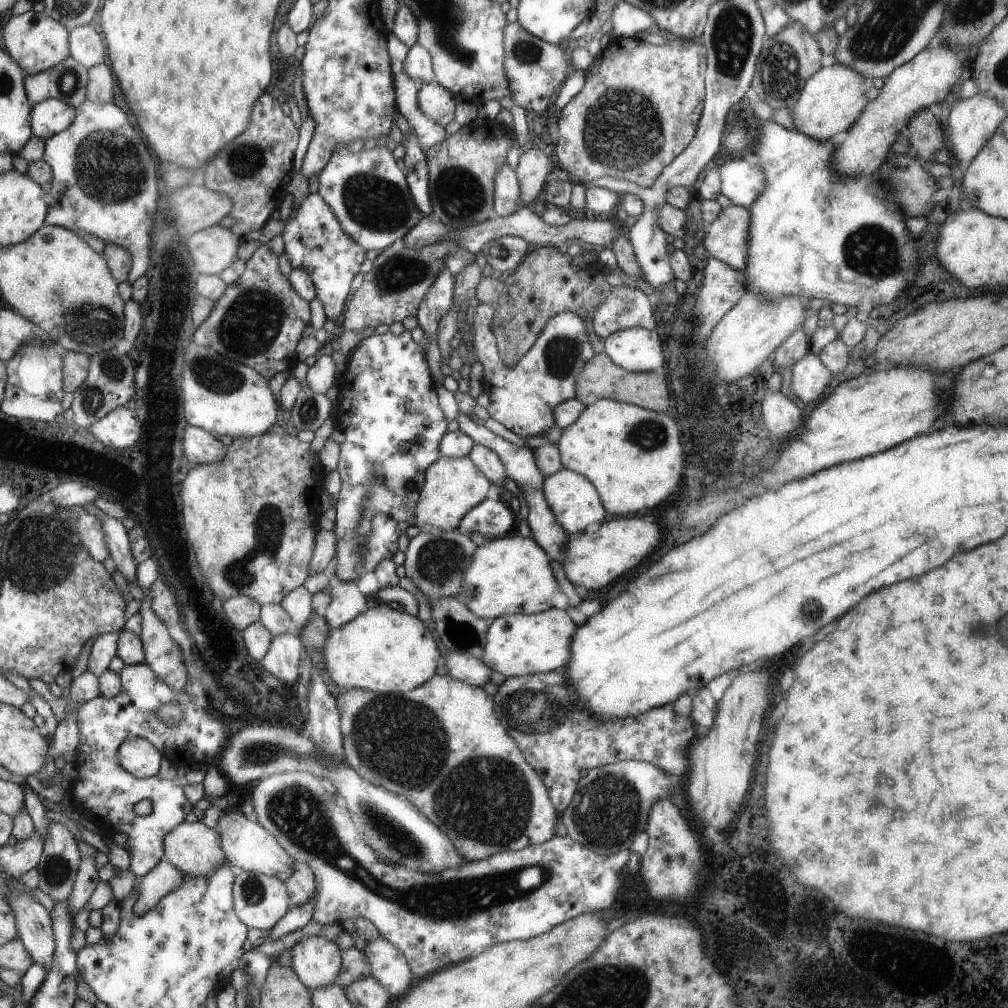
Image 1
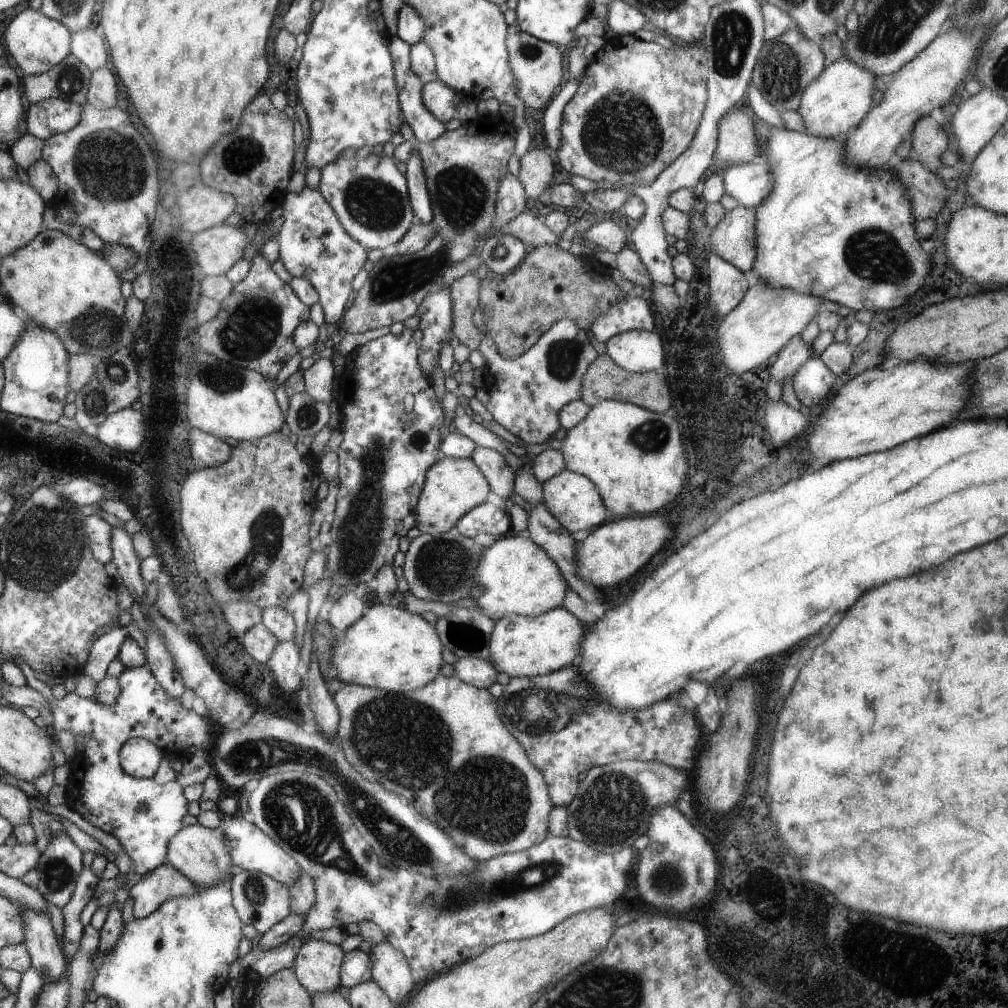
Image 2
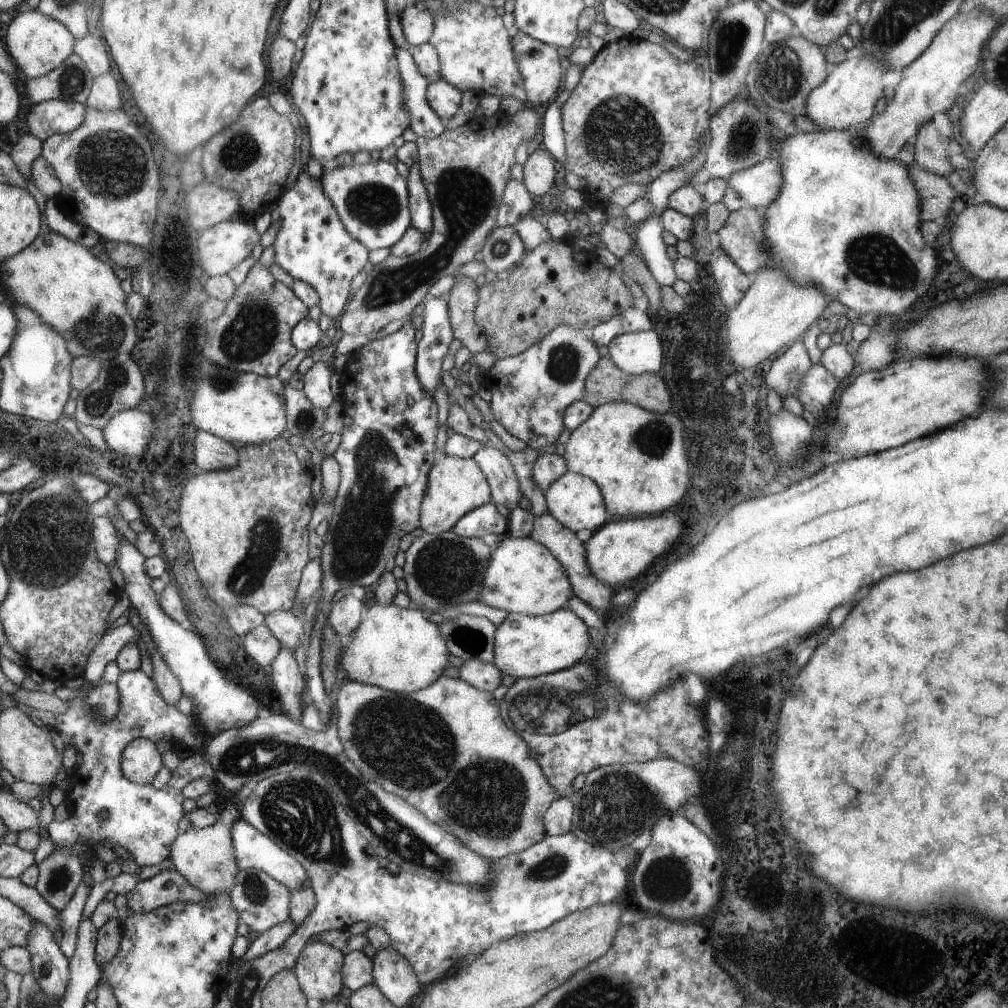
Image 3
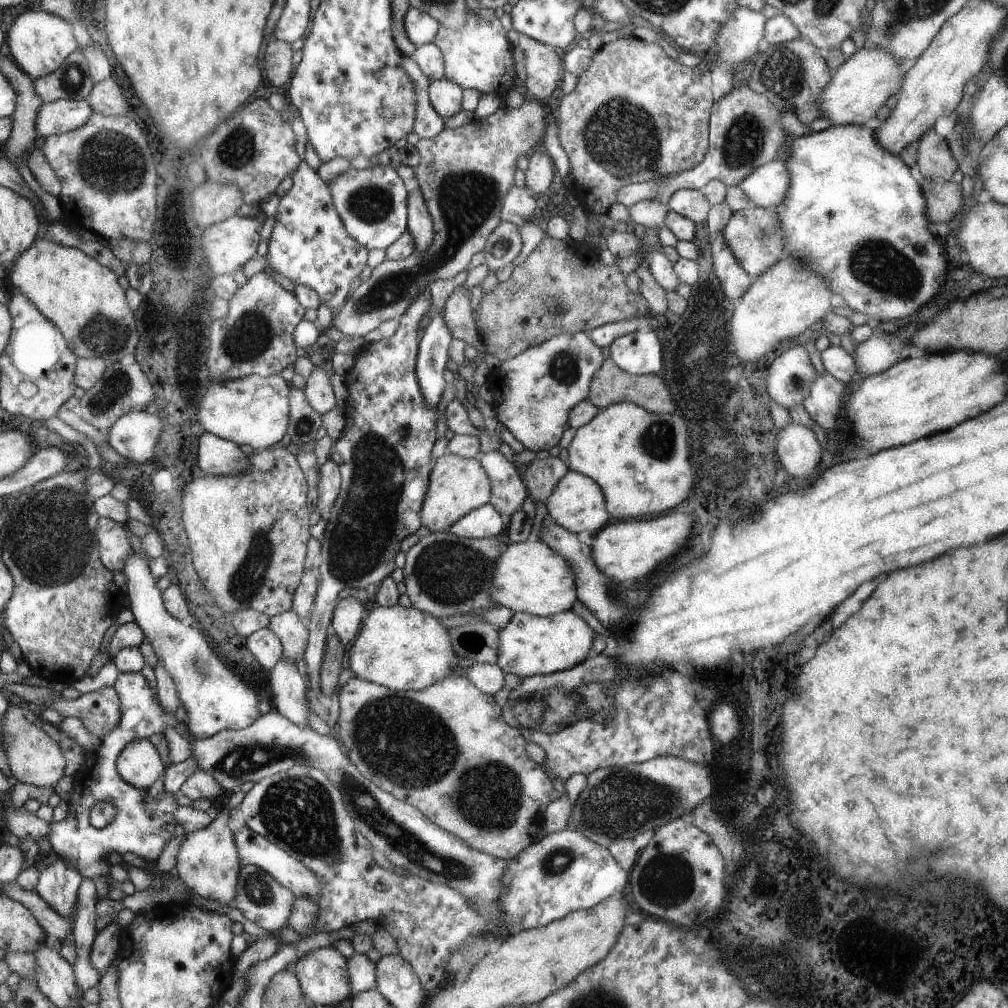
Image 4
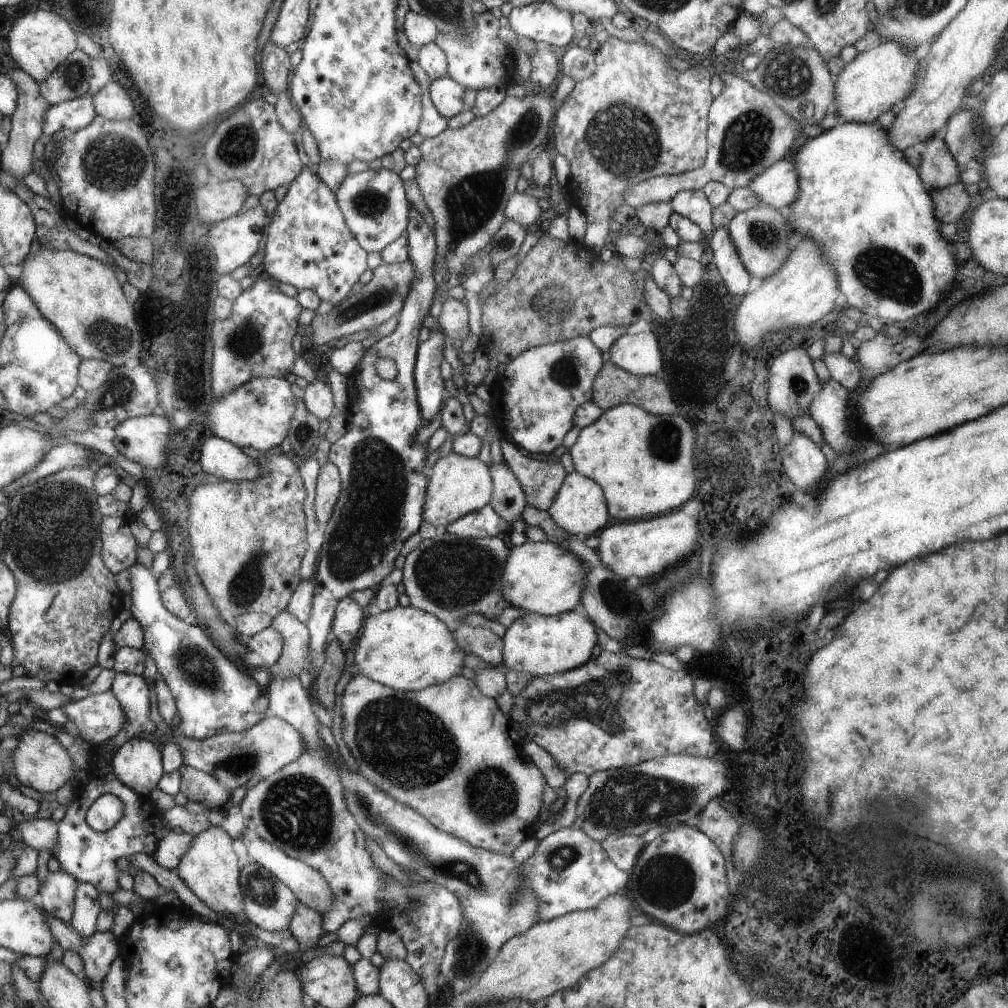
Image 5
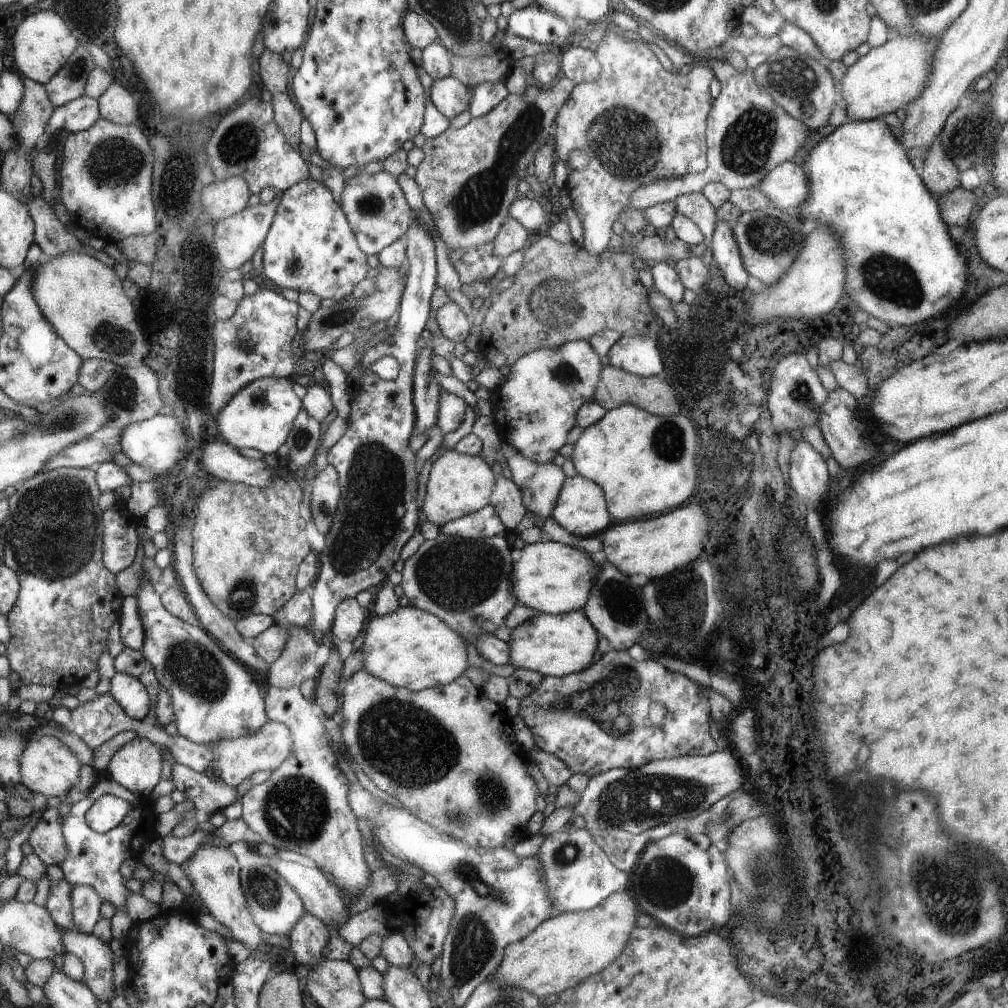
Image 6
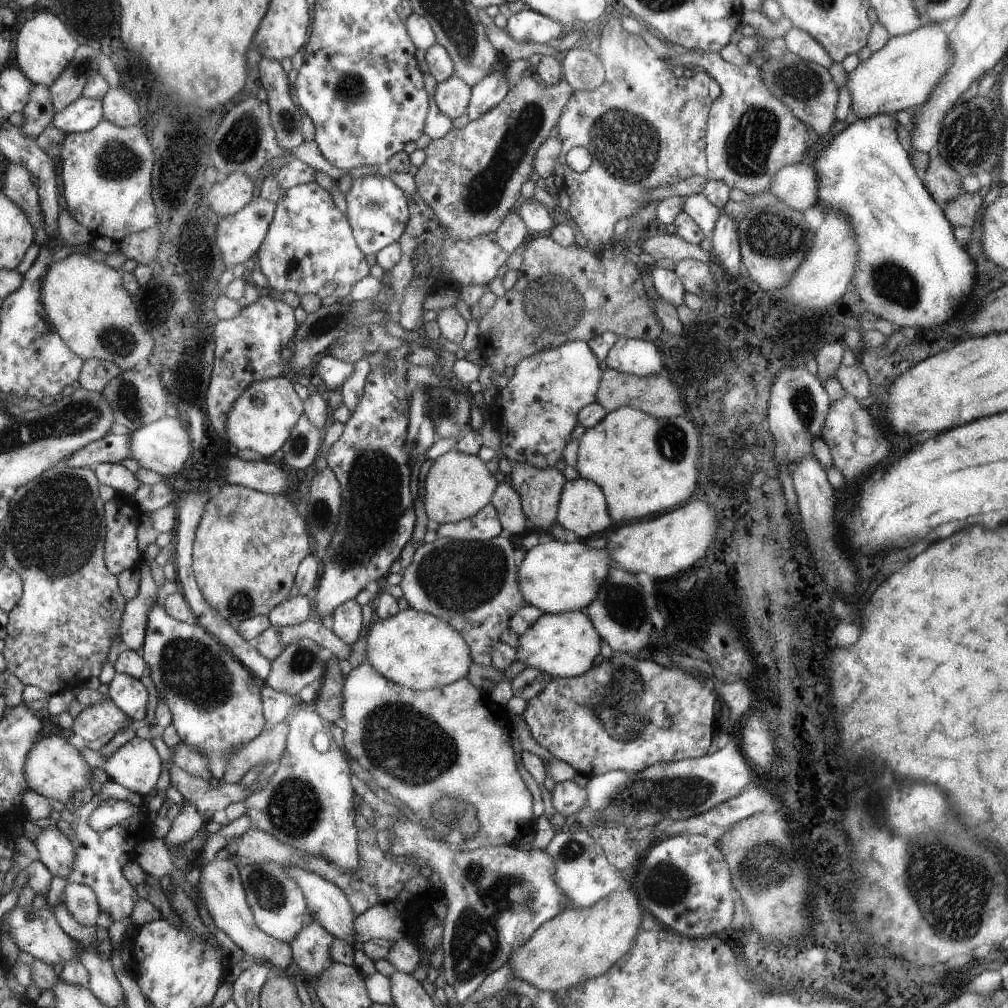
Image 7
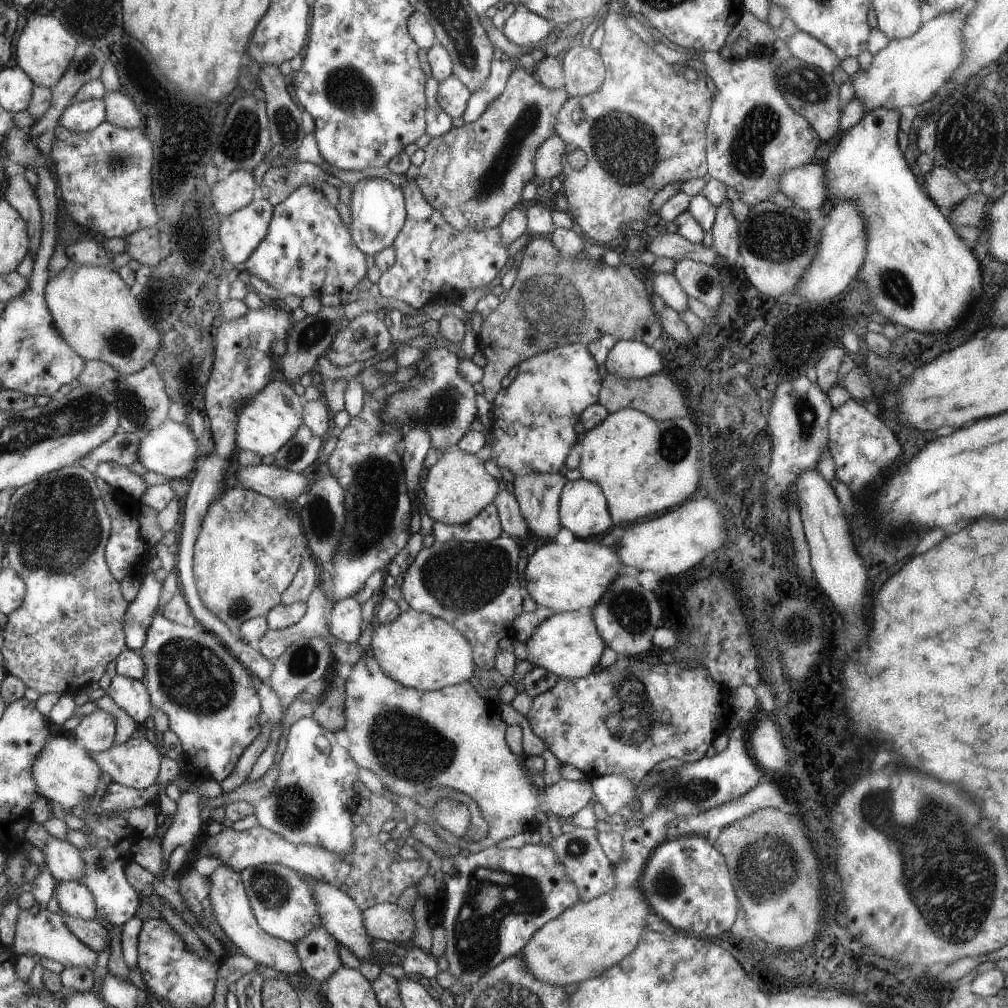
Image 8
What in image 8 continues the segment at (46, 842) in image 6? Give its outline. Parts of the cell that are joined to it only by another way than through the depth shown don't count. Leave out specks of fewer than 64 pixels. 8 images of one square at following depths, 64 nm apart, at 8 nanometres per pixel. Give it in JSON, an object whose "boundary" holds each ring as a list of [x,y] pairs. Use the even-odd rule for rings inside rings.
{"boundary":[[[50,836],[45,854],[44,864],[57,880],[79,881],[86,875],[86,862],[79,848],[68,841],[64,842]]]}

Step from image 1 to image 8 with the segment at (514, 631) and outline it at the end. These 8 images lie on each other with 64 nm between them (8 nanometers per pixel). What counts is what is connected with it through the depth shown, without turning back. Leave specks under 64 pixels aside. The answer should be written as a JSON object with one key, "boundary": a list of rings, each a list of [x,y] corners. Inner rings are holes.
{"boundary":[[[567,611],[555,613],[536,627],[524,642],[528,660],[534,667],[540,666],[557,677],[576,679],[591,673],[606,644],[597,636],[596,623],[591,612]]]}

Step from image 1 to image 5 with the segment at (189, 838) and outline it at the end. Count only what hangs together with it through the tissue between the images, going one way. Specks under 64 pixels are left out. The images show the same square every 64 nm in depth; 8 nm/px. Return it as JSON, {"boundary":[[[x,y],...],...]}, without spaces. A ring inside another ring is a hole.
{"boundary":[[[210,824],[209,828],[198,832],[176,866],[178,877],[203,904],[230,923],[230,927],[235,924],[240,938],[253,945],[255,937],[249,933],[246,916],[243,914],[243,897],[238,881],[241,869],[237,865],[237,856],[231,849],[231,841],[220,826]]]}

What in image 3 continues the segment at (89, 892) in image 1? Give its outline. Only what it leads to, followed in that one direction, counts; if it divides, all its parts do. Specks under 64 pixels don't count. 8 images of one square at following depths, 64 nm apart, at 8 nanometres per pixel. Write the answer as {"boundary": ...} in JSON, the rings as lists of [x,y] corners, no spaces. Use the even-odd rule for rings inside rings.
{"boundary":[[[83,882],[76,892],[76,895],[71,899],[65,910],[60,910],[59,913],[64,918],[63,926],[61,926],[61,952],[67,958],[73,958],[76,953],[78,945],[78,932],[81,921],[83,920],[83,908],[87,902],[87,895],[89,894],[89,887]]]}

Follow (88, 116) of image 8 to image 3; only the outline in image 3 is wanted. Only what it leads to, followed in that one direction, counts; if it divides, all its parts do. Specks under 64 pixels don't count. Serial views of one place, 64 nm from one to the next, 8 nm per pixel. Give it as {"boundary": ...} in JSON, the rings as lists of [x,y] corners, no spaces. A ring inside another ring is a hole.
{"boundary":[[[51,99],[32,107],[30,132],[45,142],[54,134],[70,133],[79,128],[87,118],[86,103],[65,99]]]}

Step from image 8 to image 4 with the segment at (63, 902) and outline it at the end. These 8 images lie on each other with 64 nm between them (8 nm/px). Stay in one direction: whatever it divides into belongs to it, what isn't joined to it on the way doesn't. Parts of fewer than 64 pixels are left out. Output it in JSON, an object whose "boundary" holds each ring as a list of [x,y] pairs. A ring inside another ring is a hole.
{"boundary":[[[84,878],[78,892],[77,914],[74,918],[73,936],[78,948],[78,959],[73,965],[76,972],[76,981],[83,993],[93,986],[97,986],[102,979],[102,974],[90,961],[90,954],[97,930],[97,888],[95,880]]]}

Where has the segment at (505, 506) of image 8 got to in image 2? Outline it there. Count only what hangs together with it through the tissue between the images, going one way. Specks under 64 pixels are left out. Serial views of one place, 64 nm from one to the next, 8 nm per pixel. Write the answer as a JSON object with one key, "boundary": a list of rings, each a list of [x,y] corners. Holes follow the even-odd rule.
{"boundary":[[[476,446],[469,457],[485,475],[493,494],[507,500],[513,492],[514,472],[507,466],[504,456],[496,450]]]}

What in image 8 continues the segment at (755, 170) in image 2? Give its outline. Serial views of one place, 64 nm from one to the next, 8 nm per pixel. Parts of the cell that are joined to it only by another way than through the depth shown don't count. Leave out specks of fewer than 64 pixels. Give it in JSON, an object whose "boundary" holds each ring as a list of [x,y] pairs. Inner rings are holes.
{"boundary":[[[811,162],[783,173],[778,190],[804,211],[819,209],[828,199],[824,170],[819,164]]]}

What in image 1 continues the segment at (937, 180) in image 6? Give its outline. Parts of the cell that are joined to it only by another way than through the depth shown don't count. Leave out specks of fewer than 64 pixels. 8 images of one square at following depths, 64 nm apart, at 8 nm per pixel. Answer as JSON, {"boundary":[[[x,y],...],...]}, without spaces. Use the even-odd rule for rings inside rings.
{"boundary":[[[928,108],[921,109],[905,124],[909,131],[910,146],[922,163],[933,161],[935,150],[944,149],[943,128]]]}

